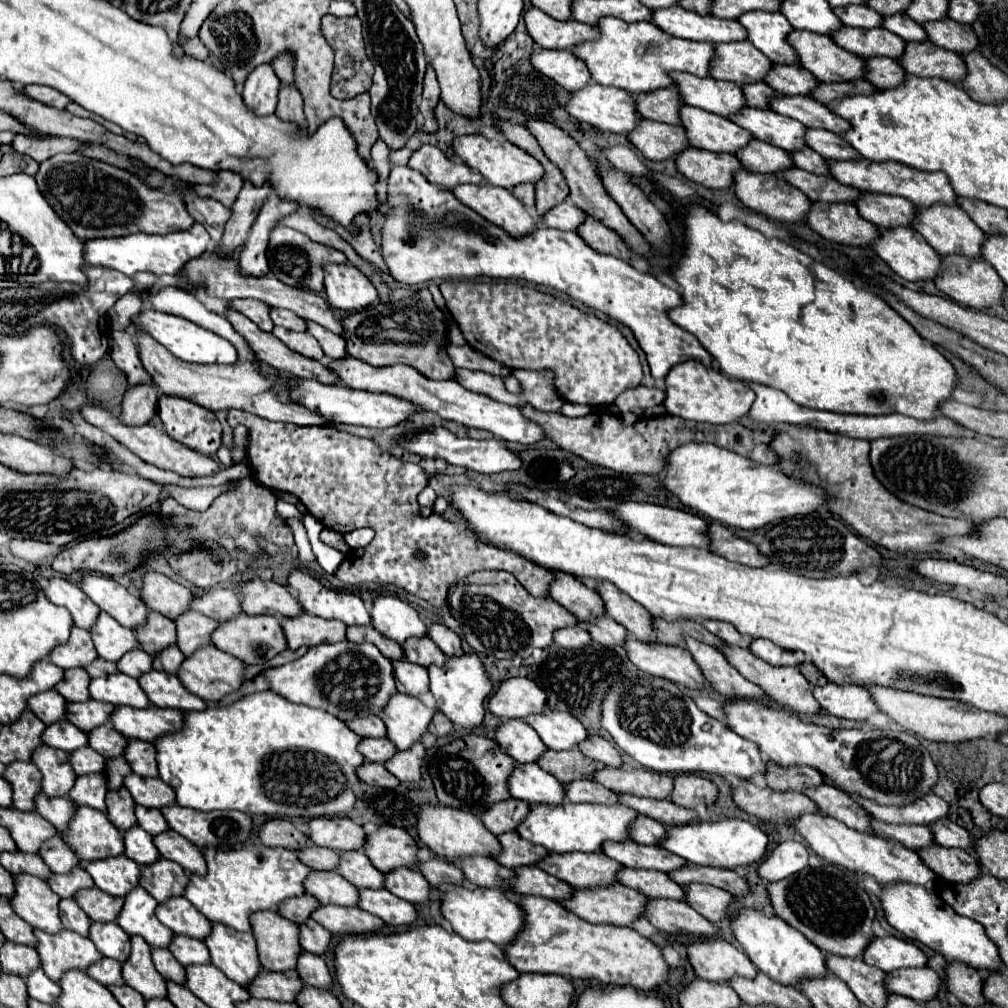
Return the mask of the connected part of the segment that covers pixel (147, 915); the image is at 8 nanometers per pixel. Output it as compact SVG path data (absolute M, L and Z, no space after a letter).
M136 888L124 898L118 924L130 936L142 936L152 948L168 948L174 932L156 918L156 906L158 902L144 888Z

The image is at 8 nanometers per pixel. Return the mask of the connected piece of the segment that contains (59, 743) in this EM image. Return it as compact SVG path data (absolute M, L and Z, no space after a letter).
M64 720L54 726L48 726L46 732L42 734L42 740L44 740L44 744L48 744L52 748L60 748L68 754L78 748L88 746L88 734L74 728L74 724L64 722Z

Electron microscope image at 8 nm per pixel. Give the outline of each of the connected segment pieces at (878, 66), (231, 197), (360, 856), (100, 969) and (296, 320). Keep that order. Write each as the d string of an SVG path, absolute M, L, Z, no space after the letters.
M866 60L866 80L878 90L892 90L904 84L906 72L896 60Z
M222 170L214 186L190 186L190 188L200 198L214 198L226 206L232 206L238 196L238 190L242 188L242 178L238 172Z
M342 852L342 864L338 866L342 874L356 888L384 888L384 874L372 866L364 852Z
M102 958L98 964L94 964L94 968L86 970L86 974L104 986L116 986L116 984L124 986L126 984L122 978L122 964L110 958Z
M270 308L270 318L276 326L284 326L288 330L294 330L294 332L304 332L306 330L306 324L300 316L296 316L294 312L290 310L282 310L282 308Z

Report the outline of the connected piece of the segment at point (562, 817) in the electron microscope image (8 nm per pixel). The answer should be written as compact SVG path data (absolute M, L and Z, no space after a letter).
M564 800L562 806L550 808L546 804L536 804L530 810L530 816L516 828L516 832L532 842L540 844L550 852L568 854L568 852L602 852L606 842L626 842L630 840L630 824L638 818L638 812L624 804L602 806L602 804L570 804Z

